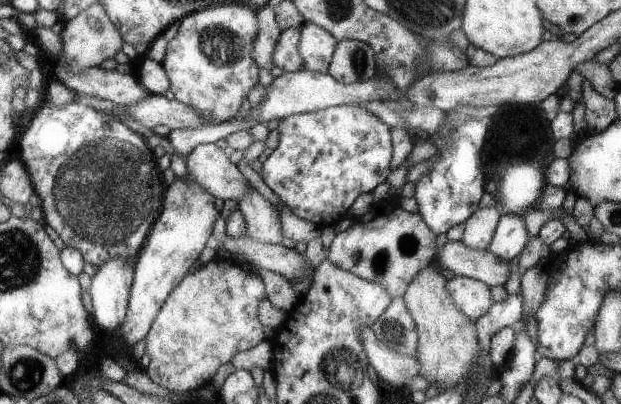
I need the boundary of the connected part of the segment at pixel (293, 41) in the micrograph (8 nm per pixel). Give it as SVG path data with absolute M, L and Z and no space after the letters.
M302 25L289 27L282 31L278 44L275 46L273 60L277 67L286 72L300 72L305 70L305 64L298 50Z

